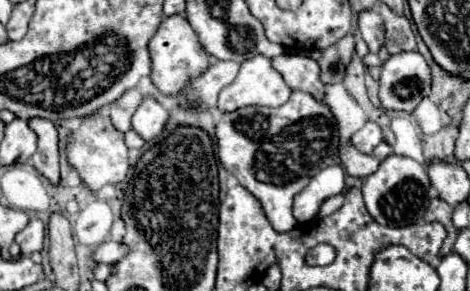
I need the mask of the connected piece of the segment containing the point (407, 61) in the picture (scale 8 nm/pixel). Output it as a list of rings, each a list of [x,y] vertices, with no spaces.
[[[411,51],[411,53],[391,55],[391,59],[383,63],[383,73],[379,79],[379,99],[385,109],[409,113],[421,103],[423,97],[429,95],[429,91],[431,91],[431,71],[421,53]]]

